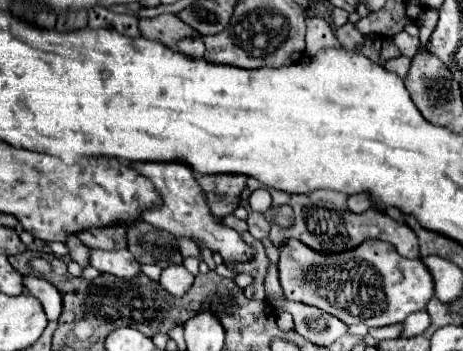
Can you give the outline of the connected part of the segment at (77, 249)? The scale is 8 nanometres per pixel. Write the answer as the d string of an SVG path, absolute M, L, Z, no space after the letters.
M77 236L67 240L67 248L69 248L69 258L71 258L71 260L75 260L81 268L89 266L89 254L91 254L91 248L87 248Z

